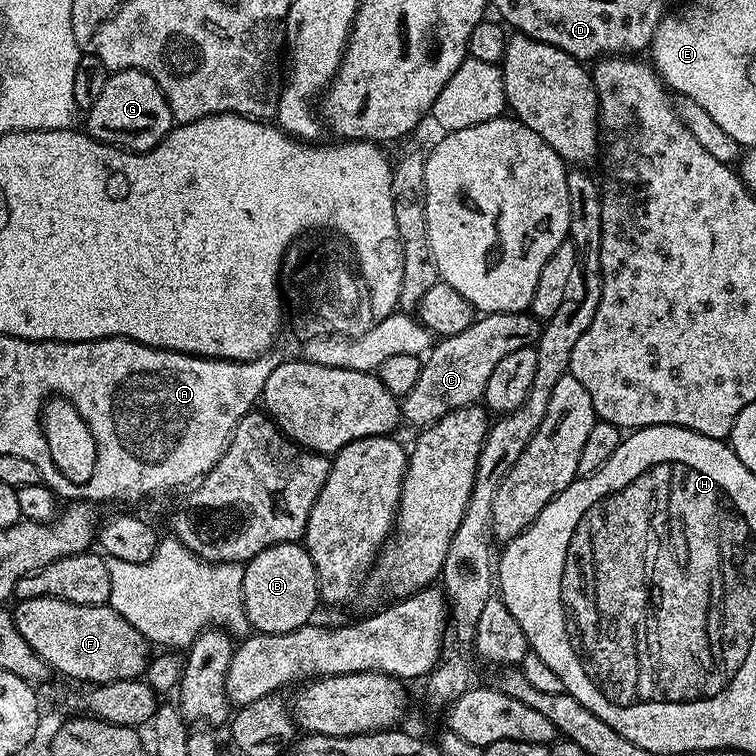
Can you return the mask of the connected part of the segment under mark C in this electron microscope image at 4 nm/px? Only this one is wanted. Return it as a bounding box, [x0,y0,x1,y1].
[400,310,541,430]

